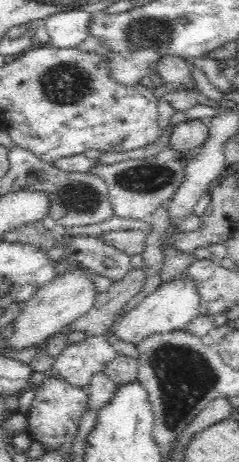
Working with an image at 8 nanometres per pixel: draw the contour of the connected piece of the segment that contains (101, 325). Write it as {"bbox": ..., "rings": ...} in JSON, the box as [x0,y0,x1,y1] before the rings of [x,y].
{"bbox":[50,269,144,338],"rings":[[[132,269],[121,280],[111,283],[105,292],[97,293],[93,306],[83,316],[50,338],[60,338],[71,332],[83,332],[86,337],[104,336],[114,326],[121,308],[143,289],[144,282],[143,269]]]}

